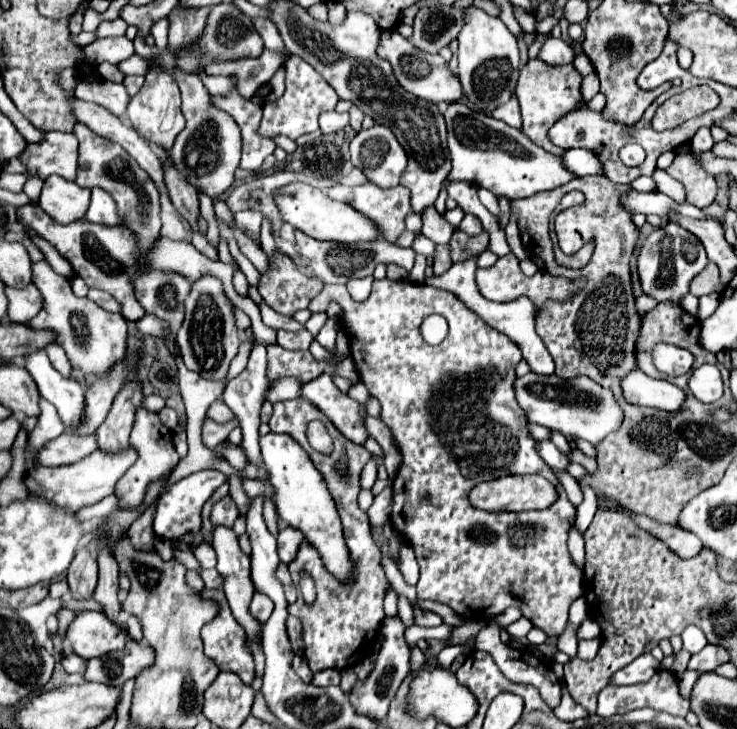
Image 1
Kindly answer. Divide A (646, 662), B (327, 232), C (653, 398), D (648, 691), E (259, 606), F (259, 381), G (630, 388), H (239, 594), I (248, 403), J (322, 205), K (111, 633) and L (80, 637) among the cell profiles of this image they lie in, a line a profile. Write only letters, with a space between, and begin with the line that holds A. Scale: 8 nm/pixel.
A
B J
C G
D
E
F I
H
K L

